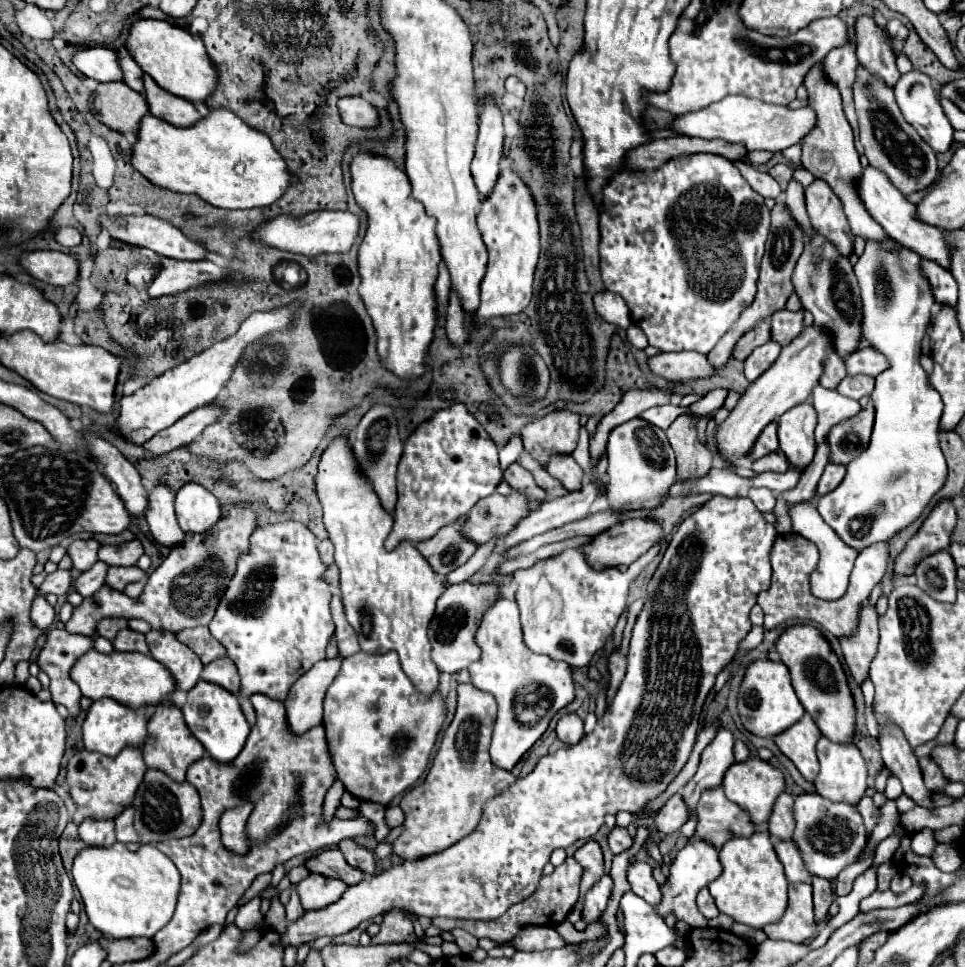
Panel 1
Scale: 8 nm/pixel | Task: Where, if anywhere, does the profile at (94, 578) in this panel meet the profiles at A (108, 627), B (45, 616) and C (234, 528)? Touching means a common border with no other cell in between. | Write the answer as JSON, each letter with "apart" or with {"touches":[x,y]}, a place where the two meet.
{"A":"apart","B":"apart","C":{"touches":[95,592]}}

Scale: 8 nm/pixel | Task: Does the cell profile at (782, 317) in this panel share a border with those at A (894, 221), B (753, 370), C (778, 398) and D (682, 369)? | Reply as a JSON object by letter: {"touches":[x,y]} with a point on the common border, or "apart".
{"A":"apart","B":{"touches":[776,342]},"C":{"touches":[794,337]},"D":"apart"}

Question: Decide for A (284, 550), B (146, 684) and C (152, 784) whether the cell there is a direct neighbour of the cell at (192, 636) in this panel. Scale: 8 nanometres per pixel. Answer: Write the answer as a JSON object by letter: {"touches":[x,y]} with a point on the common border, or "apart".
{"A":{"touches":[216,640]},"B":"apart","C":"apart"}

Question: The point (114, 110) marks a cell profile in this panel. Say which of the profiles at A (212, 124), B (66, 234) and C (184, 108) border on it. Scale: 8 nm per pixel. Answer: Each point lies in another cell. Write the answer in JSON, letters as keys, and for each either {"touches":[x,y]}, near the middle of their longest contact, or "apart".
{"A":{"touches":[139,122]},"B":"apart","C":{"touches":[147,102]}}

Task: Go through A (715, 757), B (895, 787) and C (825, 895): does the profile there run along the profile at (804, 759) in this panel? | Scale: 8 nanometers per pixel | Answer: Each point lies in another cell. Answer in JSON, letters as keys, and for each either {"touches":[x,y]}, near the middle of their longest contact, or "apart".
{"A":"apart","B":"apart","C":"apart"}

